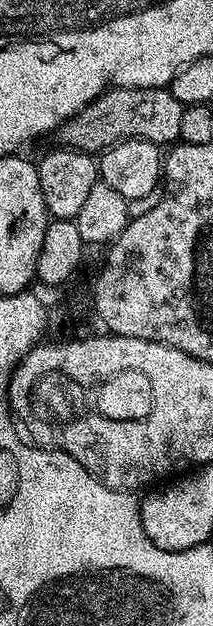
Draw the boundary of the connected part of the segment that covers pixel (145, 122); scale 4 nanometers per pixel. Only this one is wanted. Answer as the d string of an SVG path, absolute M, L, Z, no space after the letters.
M111 88L101 93L83 110L70 116L57 129L56 139L67 148L100 154L125 140L146 140L158 146L169 146L179 137L183 106L164 88Z

